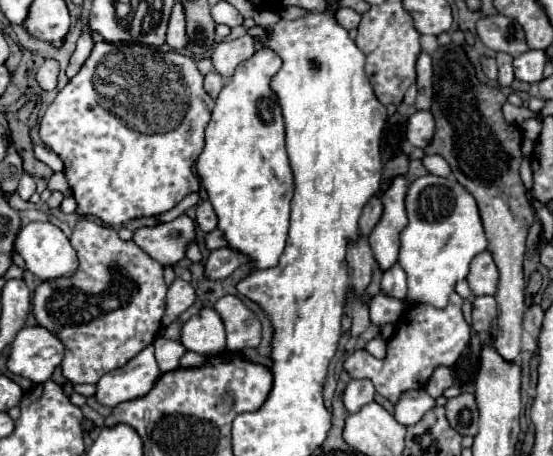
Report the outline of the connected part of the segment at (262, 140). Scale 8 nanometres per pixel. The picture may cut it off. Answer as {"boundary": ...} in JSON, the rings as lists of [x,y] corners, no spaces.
{"boundary":[[[263,47],[235,69],[217,97],[205,129],[203,153],[195,165],[229,247],[249,255],[257,269],[279,263],[287,243],[289,205],[295,189],[285,151],[285,121],[279,99],[269,85],[281,65],[281,57],[273,49]]]}

